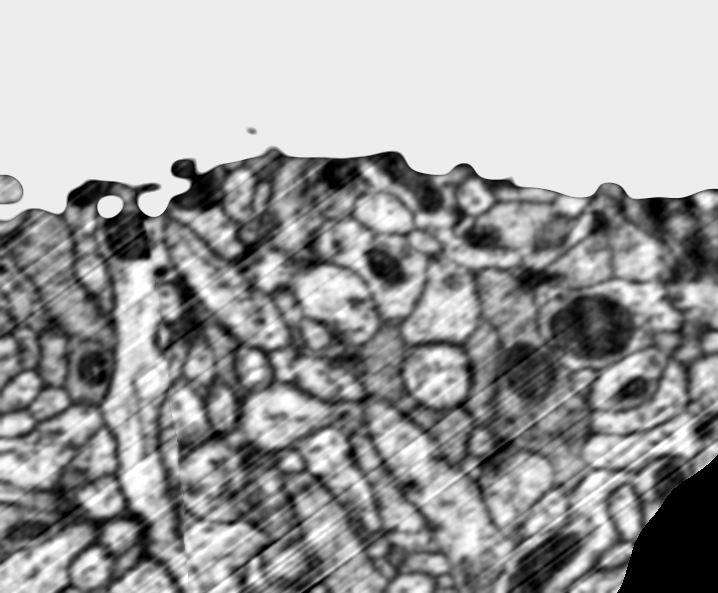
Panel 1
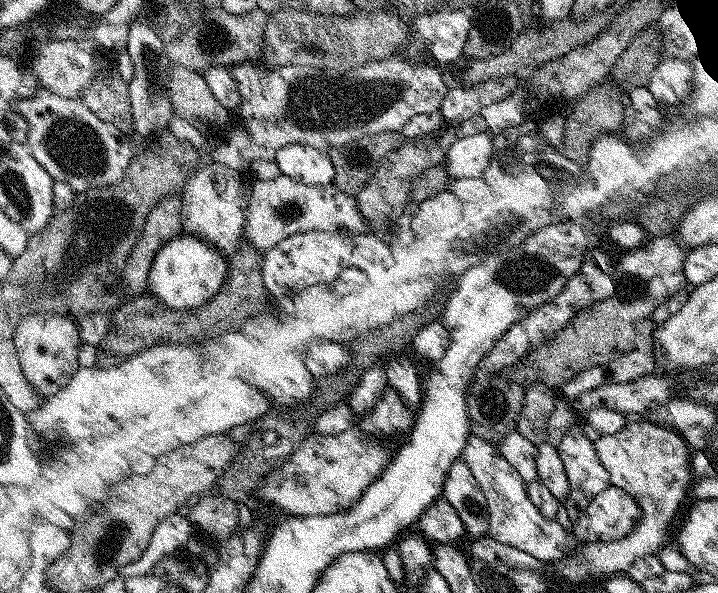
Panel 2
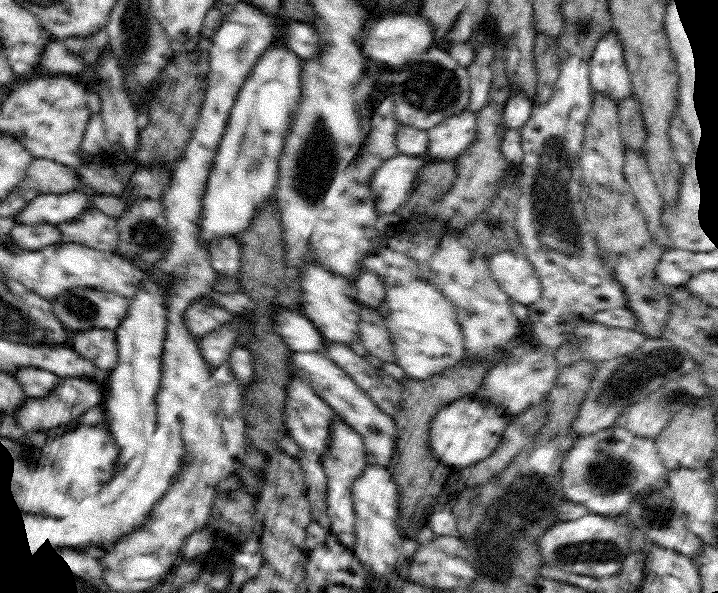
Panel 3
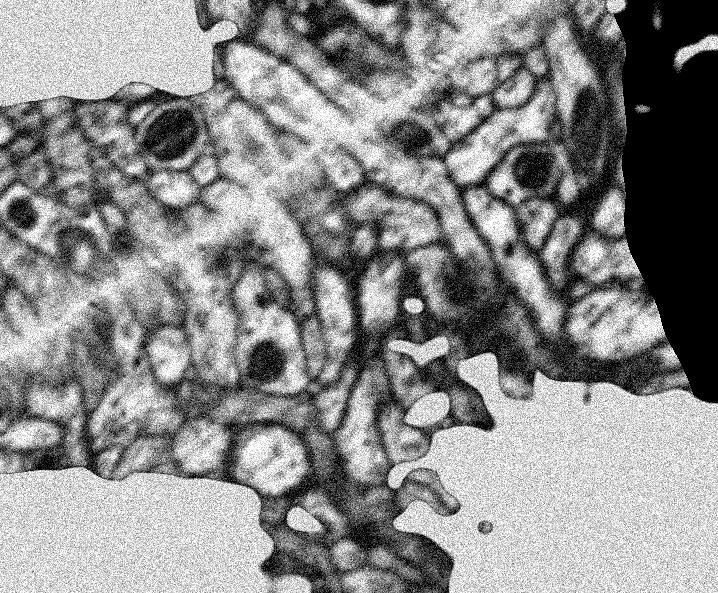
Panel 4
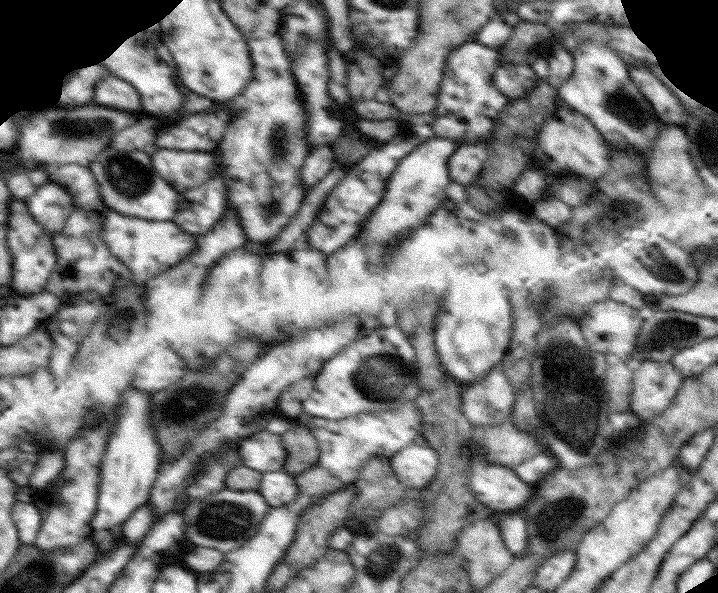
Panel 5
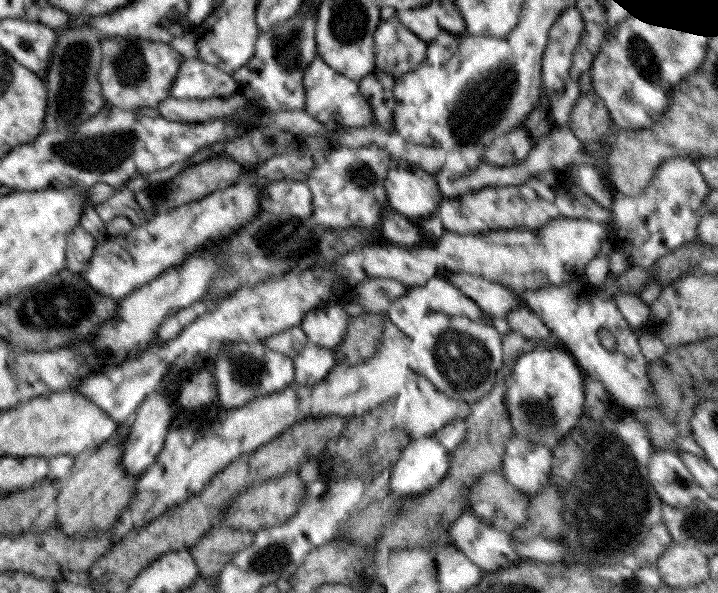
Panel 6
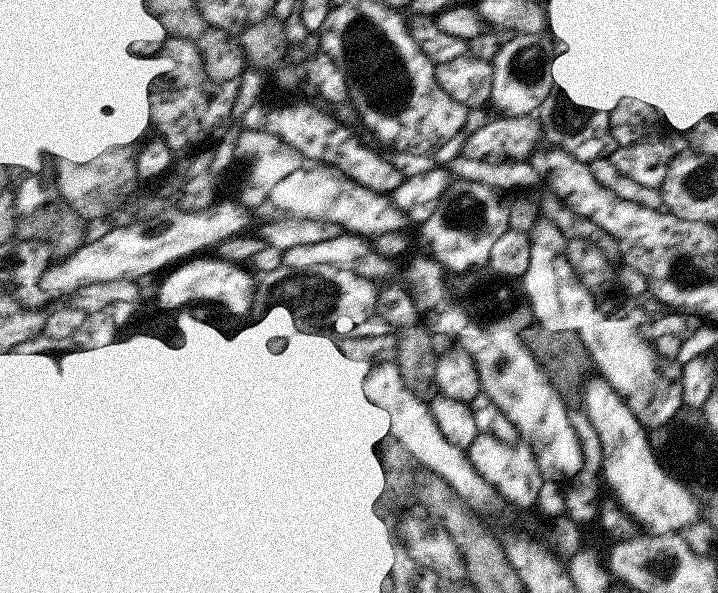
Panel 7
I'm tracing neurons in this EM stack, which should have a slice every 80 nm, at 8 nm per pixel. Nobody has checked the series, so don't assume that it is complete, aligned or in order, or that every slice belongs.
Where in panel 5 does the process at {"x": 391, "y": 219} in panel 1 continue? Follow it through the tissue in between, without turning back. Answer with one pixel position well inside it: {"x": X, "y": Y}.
{"x": 415, "y": 467}

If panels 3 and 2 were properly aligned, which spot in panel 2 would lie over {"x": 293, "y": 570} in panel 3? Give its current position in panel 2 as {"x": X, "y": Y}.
{"x": 133, "y": 494}

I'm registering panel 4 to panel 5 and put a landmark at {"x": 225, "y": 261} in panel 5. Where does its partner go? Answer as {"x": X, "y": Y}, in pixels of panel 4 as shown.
{"x": 431, "y": 216}

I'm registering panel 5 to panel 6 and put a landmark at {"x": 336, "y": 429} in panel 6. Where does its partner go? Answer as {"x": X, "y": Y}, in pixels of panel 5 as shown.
{"x": 341, "y": 508}

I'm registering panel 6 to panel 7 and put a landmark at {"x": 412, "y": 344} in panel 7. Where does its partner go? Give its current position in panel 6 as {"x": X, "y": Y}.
{"x": 378, "y": 327}

